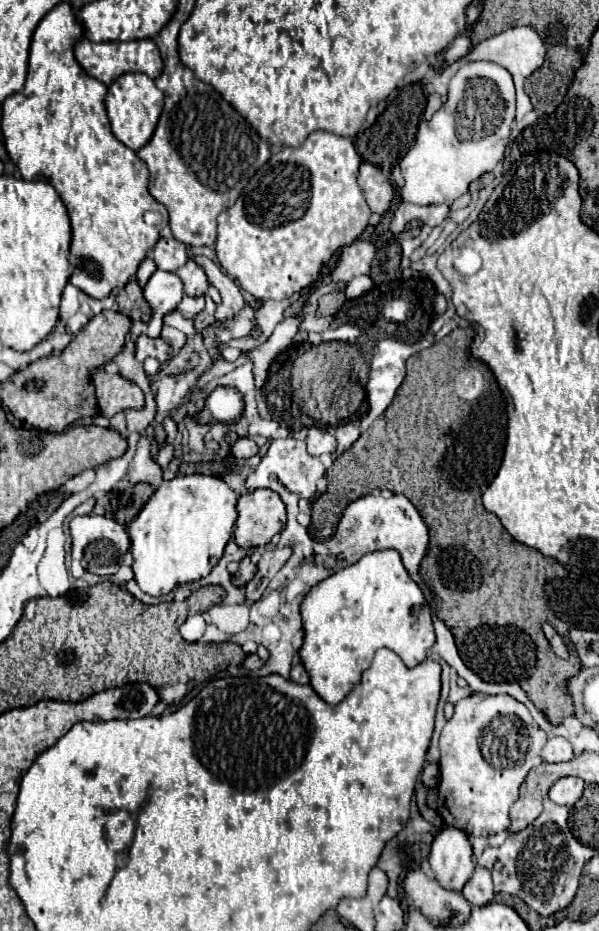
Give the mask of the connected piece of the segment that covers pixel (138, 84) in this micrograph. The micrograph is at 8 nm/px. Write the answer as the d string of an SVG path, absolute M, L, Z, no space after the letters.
M126 73L126 75L118 77L108 87L106 109L108 109L108 119L110 119L110 125L112 125L112 133L116 135L118 141L122 141L132 151L142 149L150 141L150 137L154 135L154 129L158 125L162 107L164 107L164 93L144 73Z

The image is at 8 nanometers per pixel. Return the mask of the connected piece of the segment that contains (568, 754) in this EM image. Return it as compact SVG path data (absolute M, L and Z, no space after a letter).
M552 737L542 749L542 759L546 763L560 763L560 761L570 761L574 757L572 745L564 737Z

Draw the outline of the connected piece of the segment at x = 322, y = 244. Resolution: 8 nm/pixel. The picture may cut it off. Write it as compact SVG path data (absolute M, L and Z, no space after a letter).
M314 131L302 147L274 153L248 181L238 201L218 215L216 253L220 267L254 299L288 299L320 277L320 269L346 245L356 241L368 225L368 205L356 183L360 155L352 139L328 131Z

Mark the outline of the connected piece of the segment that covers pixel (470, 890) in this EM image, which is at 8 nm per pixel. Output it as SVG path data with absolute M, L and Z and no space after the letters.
M476 867L472 879L464 885L464 897L472 907L484 907L492 903L494 889L492 889L492 875L484 867Z

